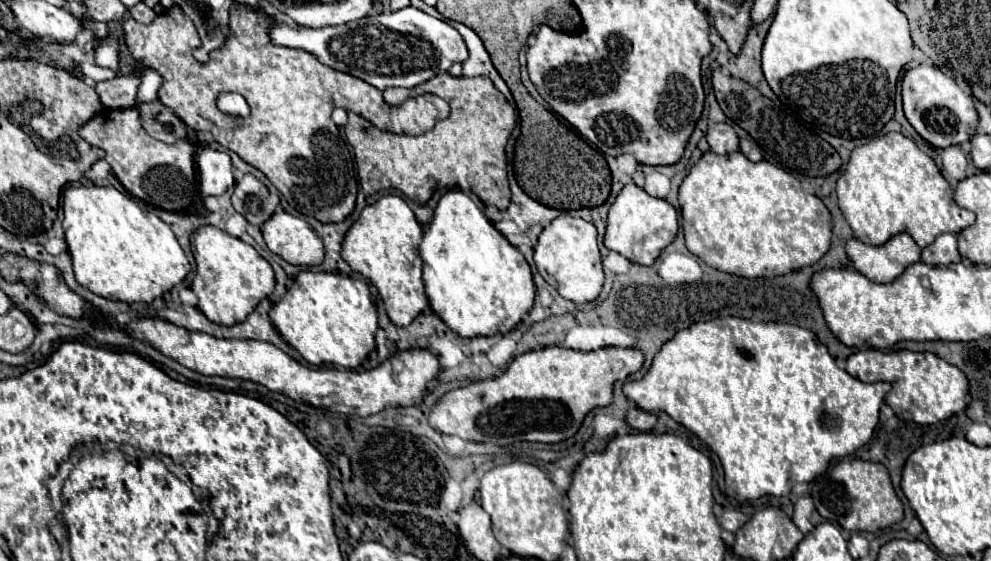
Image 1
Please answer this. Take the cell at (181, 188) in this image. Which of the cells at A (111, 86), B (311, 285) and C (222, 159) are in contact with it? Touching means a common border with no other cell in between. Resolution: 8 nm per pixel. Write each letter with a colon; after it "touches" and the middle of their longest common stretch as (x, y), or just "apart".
A: touches (119, 109)
B: apart
C: touches (197, 172)

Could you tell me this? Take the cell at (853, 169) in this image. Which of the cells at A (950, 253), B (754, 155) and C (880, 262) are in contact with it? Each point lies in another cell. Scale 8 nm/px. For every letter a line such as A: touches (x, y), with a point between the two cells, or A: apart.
A: touches (938, 236)
B: apart
C: touches (888, 239)

